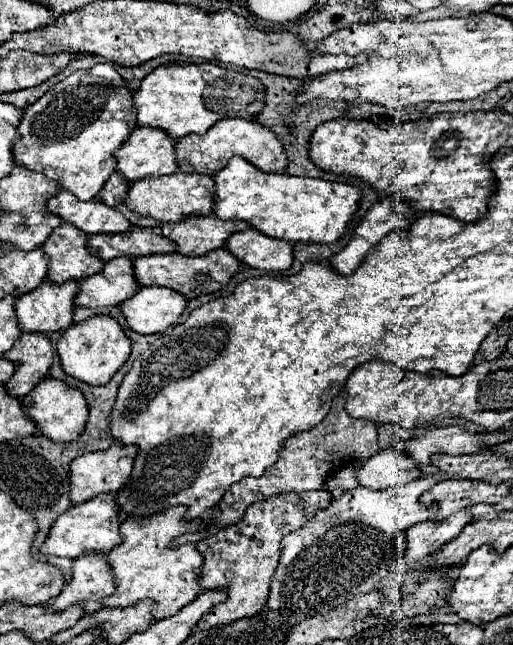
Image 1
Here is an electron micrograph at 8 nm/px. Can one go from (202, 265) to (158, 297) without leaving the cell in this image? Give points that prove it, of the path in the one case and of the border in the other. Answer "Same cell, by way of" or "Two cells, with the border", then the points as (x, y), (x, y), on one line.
Two cells, with the border (142, 287), (158, 286), (171, 288), (171, 291), (179, 292), (179, 294), (182, 294), (183, 296), (185, 296), (185, 298), (188, 298), (188, 301)

